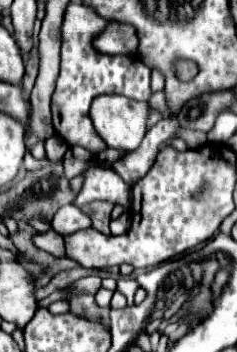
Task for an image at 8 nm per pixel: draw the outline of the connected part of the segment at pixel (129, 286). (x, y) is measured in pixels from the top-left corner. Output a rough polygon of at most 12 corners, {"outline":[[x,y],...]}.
{"outline":[[130,277],[118,281],[118,291],[126,295],[127,305],[134,305],[138,281]]}

